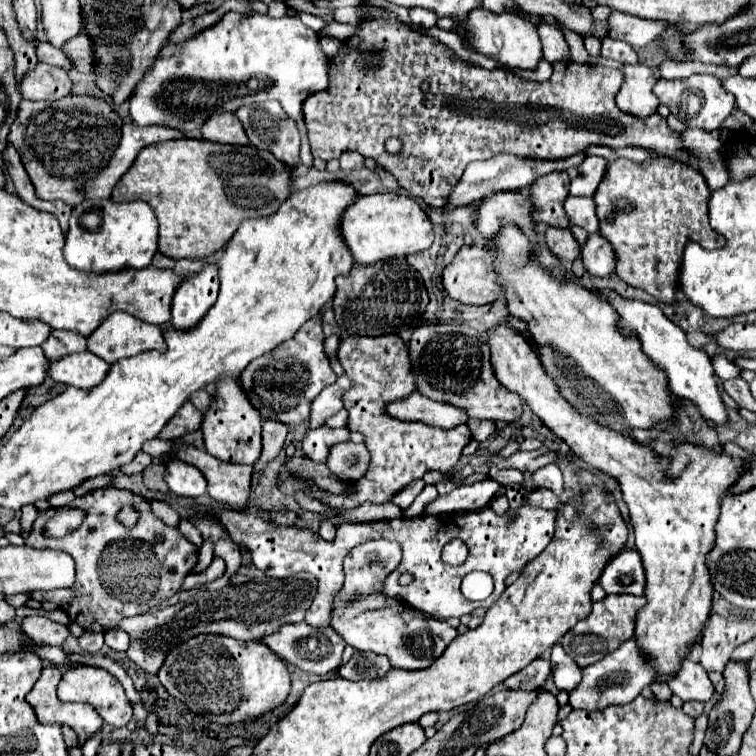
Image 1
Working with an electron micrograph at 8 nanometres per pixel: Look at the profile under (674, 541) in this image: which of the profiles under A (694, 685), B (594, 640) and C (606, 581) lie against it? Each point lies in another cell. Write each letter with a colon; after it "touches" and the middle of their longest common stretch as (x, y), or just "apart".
A: touches (678, 671)
B: touches (637, 614)
C: touches (643, 569)

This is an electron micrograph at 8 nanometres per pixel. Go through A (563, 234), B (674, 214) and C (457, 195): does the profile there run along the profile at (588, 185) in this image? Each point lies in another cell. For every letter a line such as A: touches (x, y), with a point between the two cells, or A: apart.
A: apart
B: touches (601, 180)
C: touches (581, 162)

